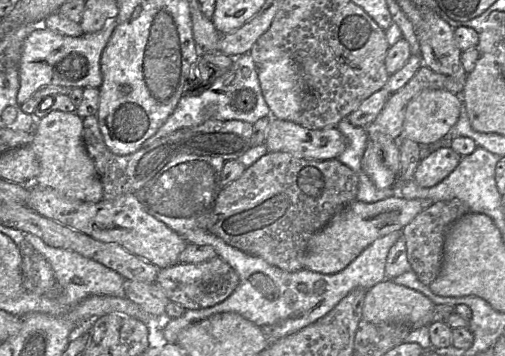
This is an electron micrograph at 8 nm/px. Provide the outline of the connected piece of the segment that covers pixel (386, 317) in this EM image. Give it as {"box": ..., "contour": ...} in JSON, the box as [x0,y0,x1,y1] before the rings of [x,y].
{"box":[362,279,434,329],"contour":[[[385,279],[367,291],[362,318],[374,324],[400,323],[416,329],[433,322],[434,307],[422,293]]]}

